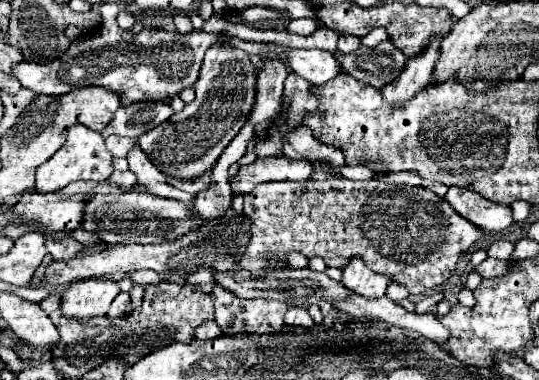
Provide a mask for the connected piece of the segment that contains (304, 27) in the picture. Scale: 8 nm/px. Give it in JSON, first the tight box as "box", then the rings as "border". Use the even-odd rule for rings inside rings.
{"box":[287,18,317,34],"border":[[[299,18],[299,20],[291,20],[291,24],[287,26],[287,32],[293,34],[313,34],[317,30],[317,22],[313,18]]]}

